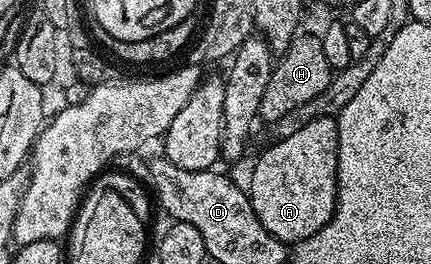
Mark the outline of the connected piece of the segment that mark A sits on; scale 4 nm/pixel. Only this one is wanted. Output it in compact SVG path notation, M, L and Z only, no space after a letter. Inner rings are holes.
M335 117L316 118L305 124L297 133L266 151L262 151L252 166L252 183L246 193L266 232L285 244L305 242L336 215L336 177L338 176L338 128Z

